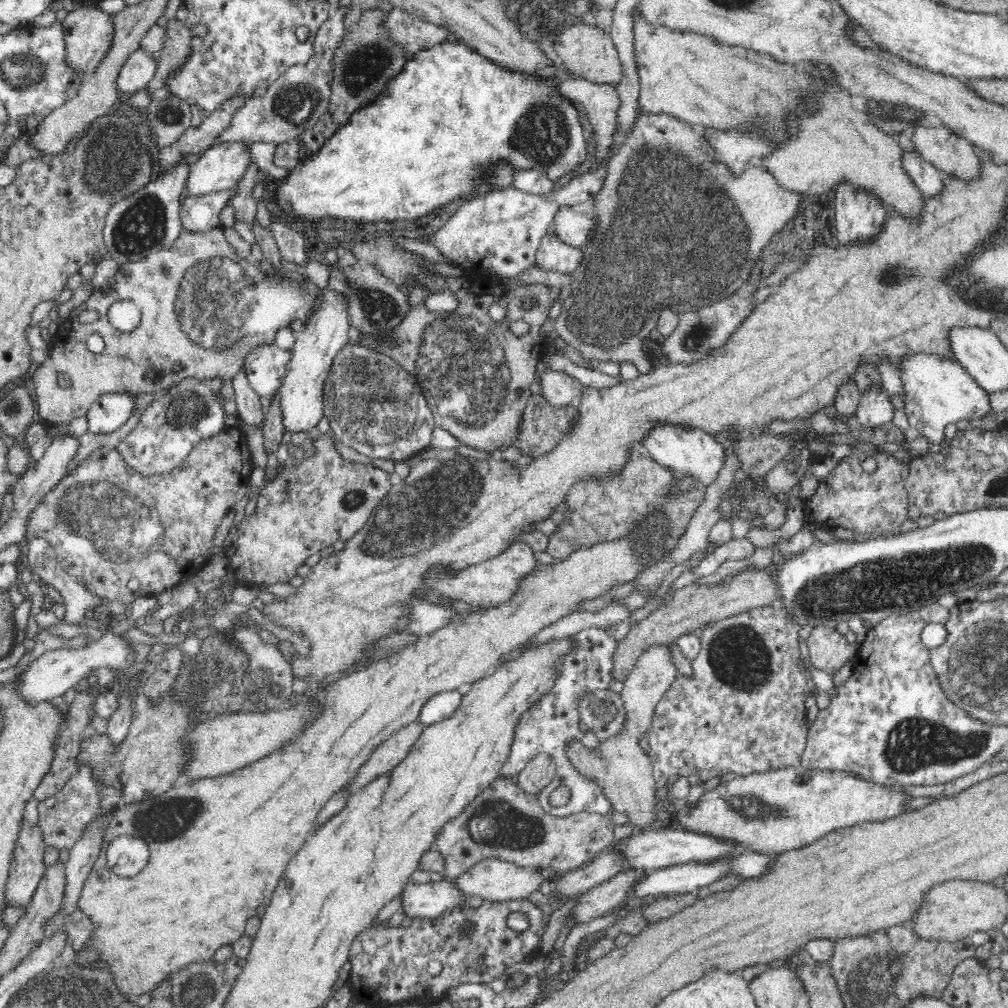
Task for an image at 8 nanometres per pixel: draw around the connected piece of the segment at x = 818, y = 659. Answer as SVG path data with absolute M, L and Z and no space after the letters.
M827 627L810 630L807 639L806 646L810 651L812 665L828 673L837 671L852 660L859 647L856 643L848 644L844 636Z

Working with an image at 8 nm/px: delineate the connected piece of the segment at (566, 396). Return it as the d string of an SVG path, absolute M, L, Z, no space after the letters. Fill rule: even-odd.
M547 366L538 374L538 378L541 394L557 407L570 403L583 390L583 385L574 376Z

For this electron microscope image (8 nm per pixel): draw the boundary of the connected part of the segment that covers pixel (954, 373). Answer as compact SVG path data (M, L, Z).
M916 352L904 354L898 363L904 410L912 429L939 442L944 428L960 420L974 421L990 410L987 392L951 357Z

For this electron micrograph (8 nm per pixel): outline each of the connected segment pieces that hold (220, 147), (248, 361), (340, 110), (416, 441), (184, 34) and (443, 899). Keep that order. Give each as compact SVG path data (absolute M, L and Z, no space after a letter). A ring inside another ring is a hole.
M218 142L197 154L183 188L185 196L198 196L232 189L250 164L244 142Z
M274 342L249 350L241 368L252 392L273 400L274 396L279 396L290 362L292 349L284 350Z
M380 4L371 7L362 7L358 12L358 22L345 29L337 42L336 48L329 58L331 79L329 80L329 97L325 111L311 126L301 130L298 135L299 148L310 159L316 157L343 126L346 126L352 116L376 100L380 100L388 90L388 84L403 74L406 64L411 60L413 53L408 45L394 39L390 27L386 25L388 10Z
M344 344L335 354L323 386L323 416L326 416L338 441L352 448L356 454L372 460L404 462L414 458L416 454L434 448L432 436L437 428L435 411L428 406L427 397L420 390L420 384L416 382L416 378L408 374L396 360L392 360L388 355L366 350L360 345Z
M178 17L169 20L166 26L168 26L168 40L156 55L157 69L147 87L151 91L172 82L172 78L176 78L178 72L192 58L191 31L184 26L183 22L180 22Z
M408 878L401 889L398 910L404 918L433 919L465 903L452 880L428 883L414 882Z

